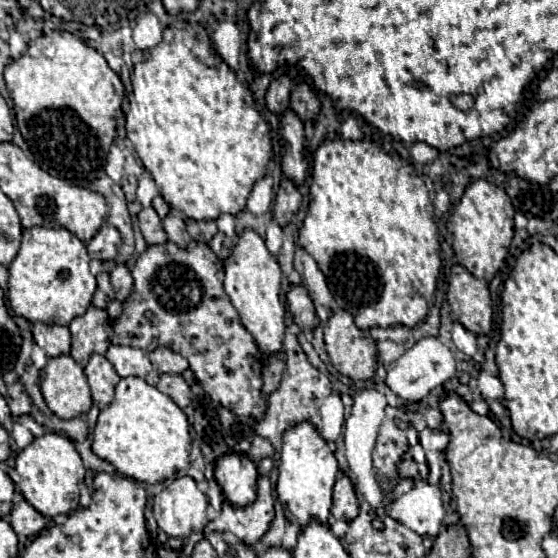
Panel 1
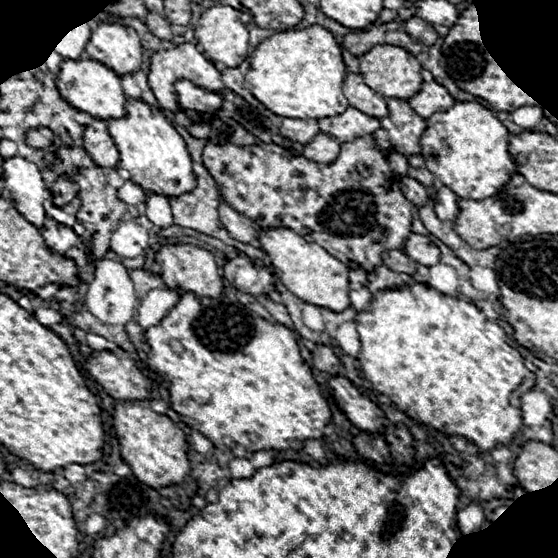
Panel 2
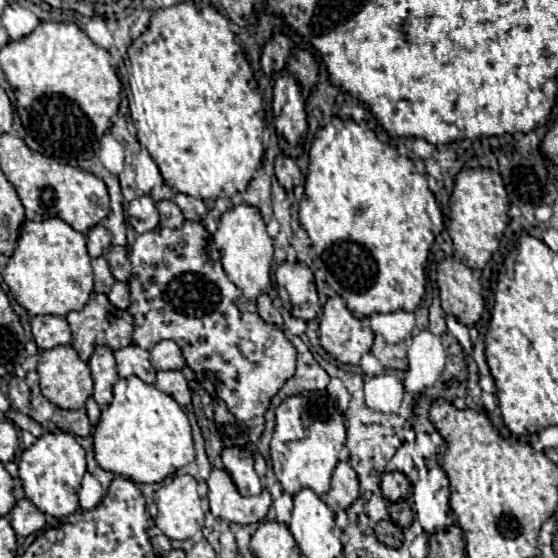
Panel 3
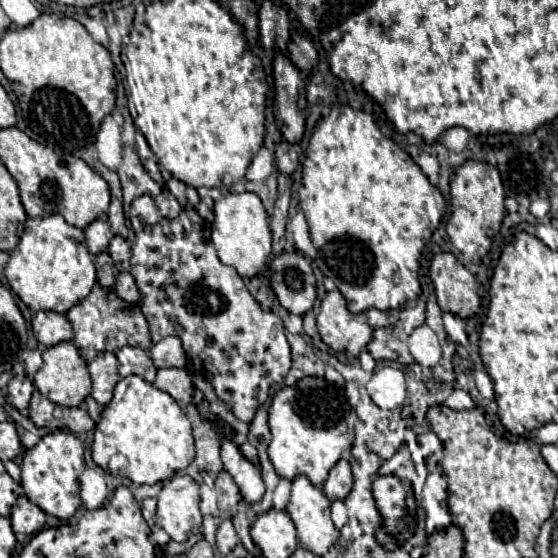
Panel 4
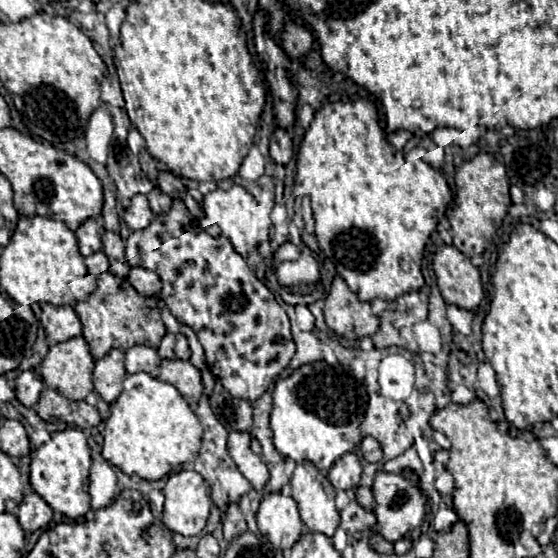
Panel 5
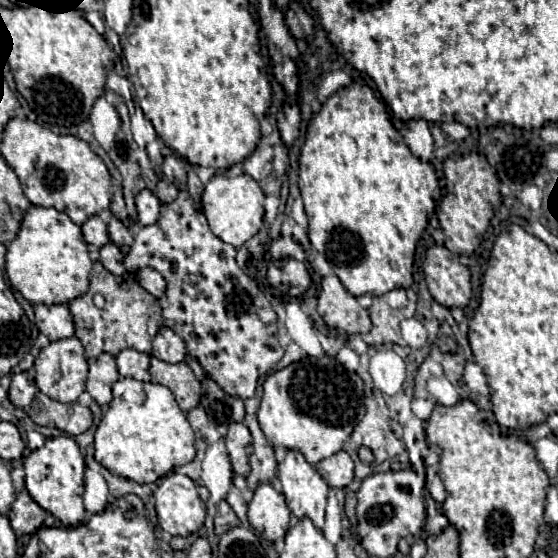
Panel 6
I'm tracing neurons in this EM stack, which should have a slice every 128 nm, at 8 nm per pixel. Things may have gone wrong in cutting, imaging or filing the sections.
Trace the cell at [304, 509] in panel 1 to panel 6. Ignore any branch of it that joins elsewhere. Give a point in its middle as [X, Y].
[313, 406]

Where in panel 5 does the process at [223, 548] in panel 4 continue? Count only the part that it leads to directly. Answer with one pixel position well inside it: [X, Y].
[235, 524]

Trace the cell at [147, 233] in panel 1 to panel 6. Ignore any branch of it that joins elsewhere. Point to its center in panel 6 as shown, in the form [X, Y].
[148, 206]

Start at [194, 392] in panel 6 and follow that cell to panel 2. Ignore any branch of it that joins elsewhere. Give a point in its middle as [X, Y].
[300, 131]

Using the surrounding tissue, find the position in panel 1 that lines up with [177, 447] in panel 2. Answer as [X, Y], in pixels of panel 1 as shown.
[460, 203]

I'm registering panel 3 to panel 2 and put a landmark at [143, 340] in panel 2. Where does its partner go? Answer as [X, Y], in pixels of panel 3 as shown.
[425, 310]

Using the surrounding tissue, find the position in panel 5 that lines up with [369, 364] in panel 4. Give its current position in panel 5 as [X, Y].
[376, 360]

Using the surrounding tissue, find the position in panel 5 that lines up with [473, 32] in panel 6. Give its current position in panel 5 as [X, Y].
[466, 36]

